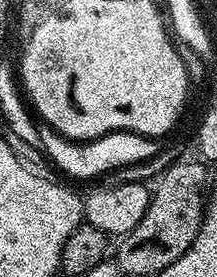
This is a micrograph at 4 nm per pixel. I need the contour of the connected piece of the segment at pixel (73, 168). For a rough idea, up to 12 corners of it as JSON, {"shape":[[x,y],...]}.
{"shape":[[40,126],[40,150],[75,179],[148,162],[152,136],[65,139]]}

